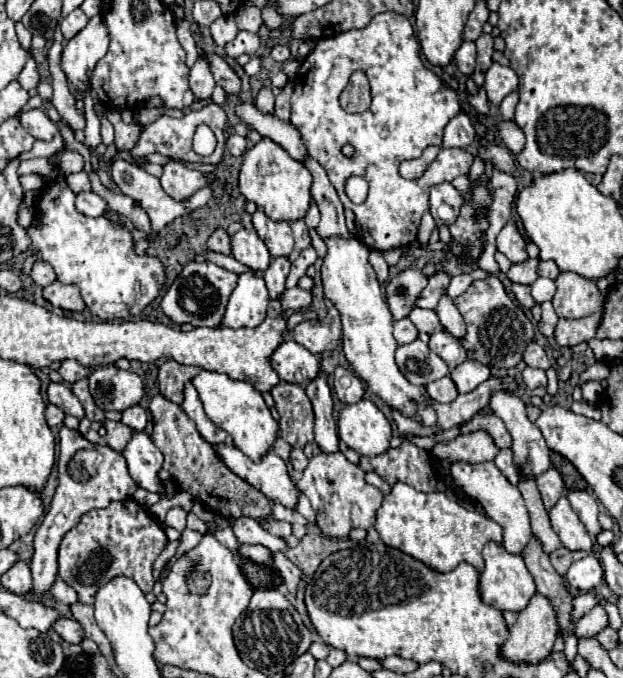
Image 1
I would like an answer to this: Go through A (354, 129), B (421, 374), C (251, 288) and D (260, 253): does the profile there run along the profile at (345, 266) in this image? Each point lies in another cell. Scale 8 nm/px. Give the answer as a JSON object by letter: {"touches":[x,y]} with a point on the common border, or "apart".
{"A":{"touches":[363,243]},"B":{"touches":[403,373]},"C":"apart","D":"apart"}

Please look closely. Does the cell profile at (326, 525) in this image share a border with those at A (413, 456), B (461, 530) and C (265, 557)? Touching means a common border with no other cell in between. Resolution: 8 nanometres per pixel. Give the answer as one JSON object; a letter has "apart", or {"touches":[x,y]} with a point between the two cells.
{"A":{"touches":[362,468]},"B":{"touches":[377,510]},"C":"apart"}

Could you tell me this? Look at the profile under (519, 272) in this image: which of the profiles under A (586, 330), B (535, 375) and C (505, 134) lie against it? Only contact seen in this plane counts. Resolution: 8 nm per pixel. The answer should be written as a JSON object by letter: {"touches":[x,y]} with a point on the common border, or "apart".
{"A":"apart","B":"apart","C":"apart"}

